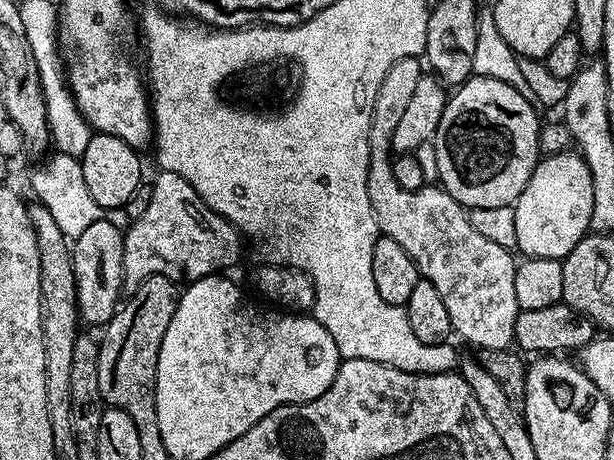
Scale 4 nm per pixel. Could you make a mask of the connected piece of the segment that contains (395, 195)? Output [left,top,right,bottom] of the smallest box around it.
[367,57,519,350]

